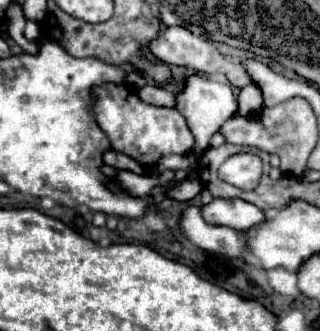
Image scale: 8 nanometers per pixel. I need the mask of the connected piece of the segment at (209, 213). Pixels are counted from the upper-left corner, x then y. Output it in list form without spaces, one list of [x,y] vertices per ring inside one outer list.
[[[213,198],[209,204],[201,206],[201,216],[209,224],[231,226],[235,230],[251,230],[265,220],[265,214],[241,198]]]

